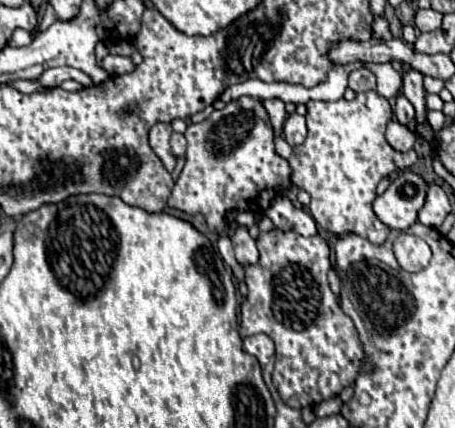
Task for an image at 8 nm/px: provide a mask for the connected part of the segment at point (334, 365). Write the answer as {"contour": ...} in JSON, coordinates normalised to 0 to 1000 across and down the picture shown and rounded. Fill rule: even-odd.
{"contour":[[[613,535],[574,540],[565,582],[569,614],[538,619],[547,680],[530,703],[525,783],[534,792],[560,778],[591,783],[609,811],[600,895],[618,932],[648,956],[697,951],[719,928],[771,904],[789,871],[815,871],[824,853],[807,843],[771,741],[754,731],[741,689],[719,661],[727,610],[723,572],[710,554],[666,554]]]}

